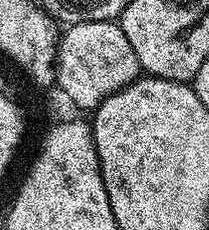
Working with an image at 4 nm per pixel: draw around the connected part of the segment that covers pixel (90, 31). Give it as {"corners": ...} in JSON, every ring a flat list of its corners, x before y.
{"corners":[[117,21,75,22,61,33,55,85,71,96,82,112,95,111,106,96,135,82,141,72,138,56]]}

